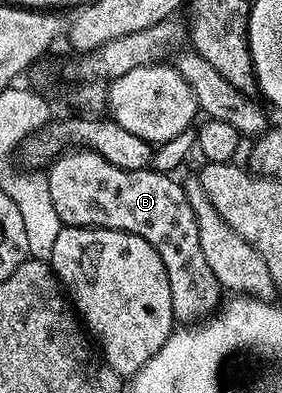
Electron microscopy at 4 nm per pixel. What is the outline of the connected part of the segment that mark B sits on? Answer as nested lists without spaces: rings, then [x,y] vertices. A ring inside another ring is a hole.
[[[74,150],[61,155],[47,169],[46,179],[50,190],[50,202],[54,202],[54,210],[58,210],[61,225],[69,228],[109,228],[119,232],[129,232],[154,246],[166,266],[166,274],[170,282],[170,302],[173,316],[191,319],[192,316],[203,315],[209,309],[219,308],[222,304],[222,289],[218,278],[214,278],[214,270],[210,268],[202,252],[199,241],[199,228],[194,210],[188,201],[185,186],[179,184],[167,172],[155,172],[151,167],[138,170],[122,170],[96,152]]]

